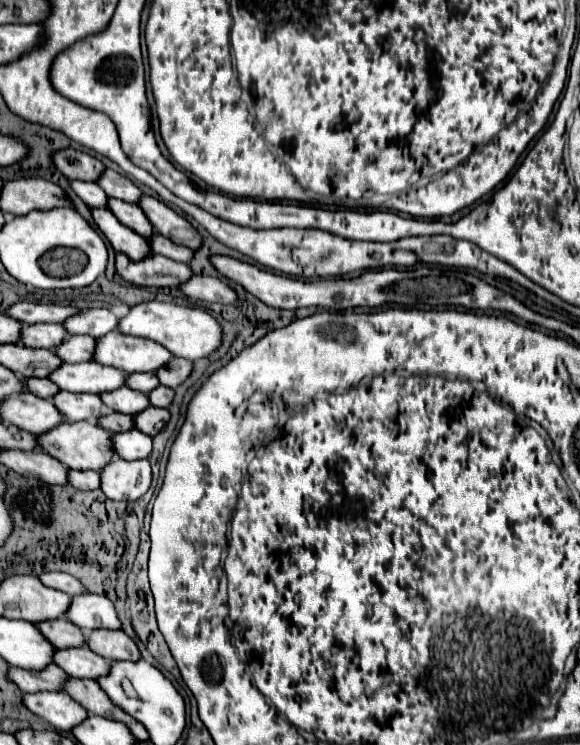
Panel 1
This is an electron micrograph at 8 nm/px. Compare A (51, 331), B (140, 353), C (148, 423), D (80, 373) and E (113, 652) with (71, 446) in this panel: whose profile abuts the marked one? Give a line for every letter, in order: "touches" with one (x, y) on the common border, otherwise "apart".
A: apart
B: apart
C: apart
D: apart
E: apart

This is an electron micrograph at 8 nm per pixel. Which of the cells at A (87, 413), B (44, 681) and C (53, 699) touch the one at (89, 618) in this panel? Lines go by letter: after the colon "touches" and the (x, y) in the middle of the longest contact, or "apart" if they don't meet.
A: apart
B: apart
C: apart

